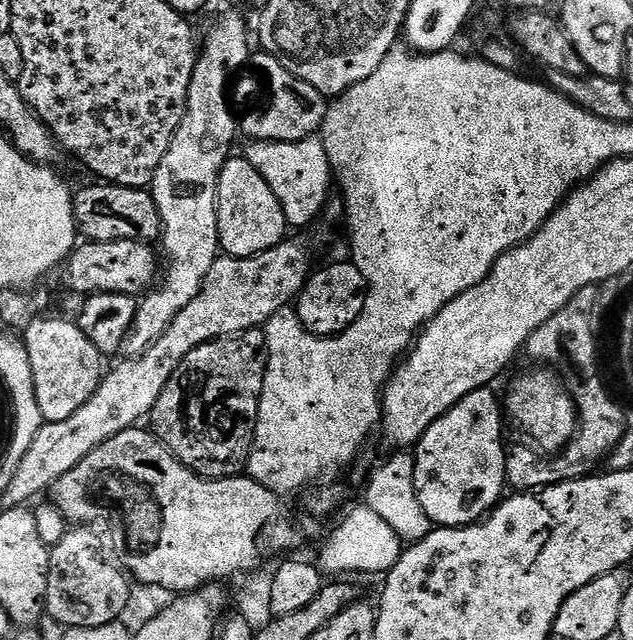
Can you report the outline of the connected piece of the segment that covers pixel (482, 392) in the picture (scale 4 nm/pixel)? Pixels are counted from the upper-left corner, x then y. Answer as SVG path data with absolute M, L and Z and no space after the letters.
M487 387L466 394L445 416L434 421L414 445L414 490L433 525L465 528L485 519L505 499L506 420L502 415L501 397L492 391Z

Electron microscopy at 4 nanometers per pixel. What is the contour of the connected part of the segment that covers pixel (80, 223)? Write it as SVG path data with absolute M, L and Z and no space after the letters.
M92 182L89 188L77 191L72 197L79 235L88 242L118 242L142 240L156 242L161 239L160 211L151 191L142 188L123 188L107 182Z

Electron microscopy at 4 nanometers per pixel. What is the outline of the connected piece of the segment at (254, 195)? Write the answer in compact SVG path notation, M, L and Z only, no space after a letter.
M229 158L224 163L224 169L218 182L218 238L221 253L234 258L257 256L281 244L289 232L286 214L282 214L282 206L278 202L278 198L274 198L274 190L270 190L270 186L266 186L266 178L262 178L262 174L258 174L258 170L254 170L254 166L250 166L248 160Z

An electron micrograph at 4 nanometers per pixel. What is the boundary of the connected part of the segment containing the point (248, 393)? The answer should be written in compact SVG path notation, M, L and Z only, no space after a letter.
M263 327L251 328L238 336L208 340L190 350L190 354L182 358L178 370L170 374L170 382L166 382L166 390L158 394L158 402L154 402L150 417L151 431L197 476L221 480L241 475L247 469L256 437L256 419L260 413L262 382L266 378L267 365L268 347Z

